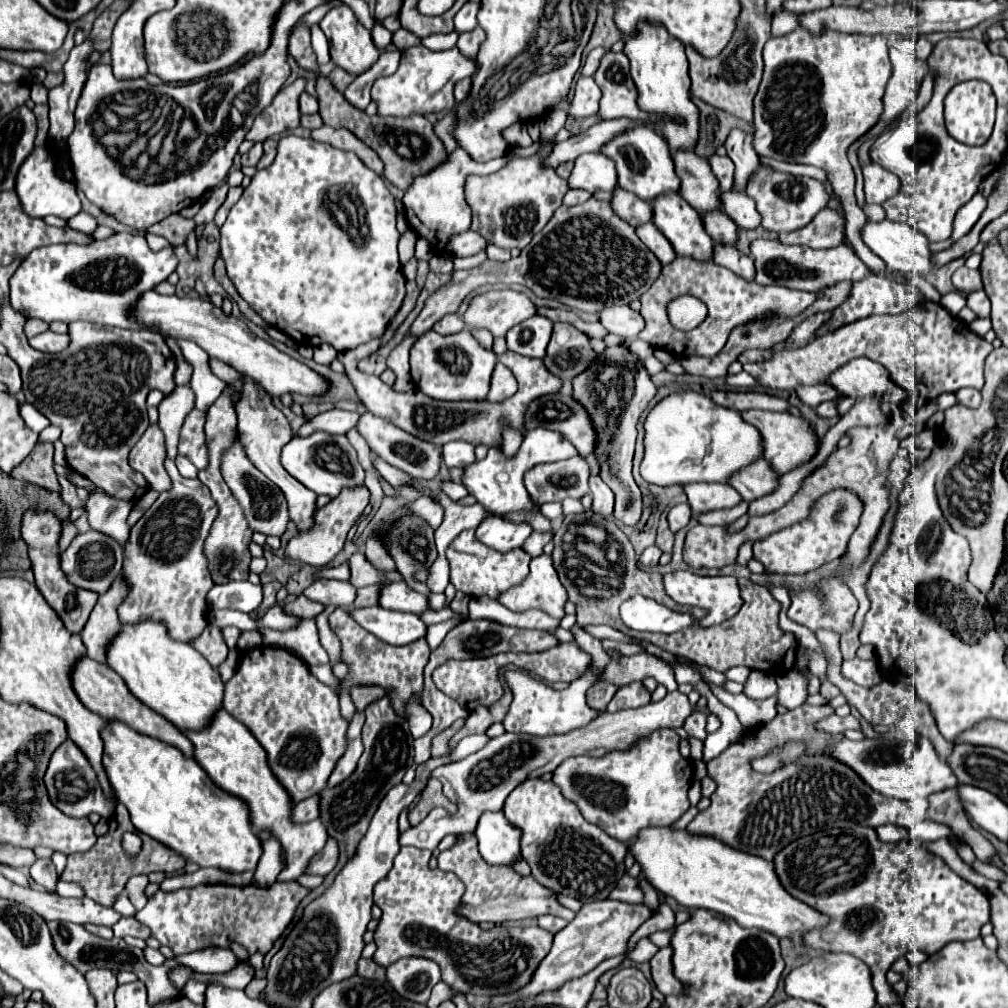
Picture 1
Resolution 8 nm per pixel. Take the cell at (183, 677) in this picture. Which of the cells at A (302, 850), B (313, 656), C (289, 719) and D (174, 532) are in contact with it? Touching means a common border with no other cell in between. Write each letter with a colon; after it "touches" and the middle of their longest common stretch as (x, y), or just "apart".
A: touches (205, 727)
B: apart
C: touches (223, 695)
D: touches (163, 624)

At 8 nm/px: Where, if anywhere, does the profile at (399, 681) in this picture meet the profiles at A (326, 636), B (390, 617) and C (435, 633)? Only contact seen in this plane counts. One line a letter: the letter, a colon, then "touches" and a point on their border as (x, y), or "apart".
A: touches (335, 633)
B: touches (379, 637)
C: touches (428, 644)

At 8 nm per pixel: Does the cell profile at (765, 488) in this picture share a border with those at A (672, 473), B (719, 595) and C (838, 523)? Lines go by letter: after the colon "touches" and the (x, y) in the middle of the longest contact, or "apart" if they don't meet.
A: touches (742, 469)
B: apart
C: apart

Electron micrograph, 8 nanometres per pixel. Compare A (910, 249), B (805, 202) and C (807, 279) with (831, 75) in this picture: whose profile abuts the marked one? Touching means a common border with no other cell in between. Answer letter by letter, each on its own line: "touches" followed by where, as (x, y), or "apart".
A: touches (866, 244)
B: touches (829, 189)
C: touches (861, 259)

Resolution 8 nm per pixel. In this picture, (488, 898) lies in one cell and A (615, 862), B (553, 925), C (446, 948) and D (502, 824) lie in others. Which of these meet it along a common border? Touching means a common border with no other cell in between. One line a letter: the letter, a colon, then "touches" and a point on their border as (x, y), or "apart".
A: touches (542, 885)
B: touches (552, 915)
C: touches (462, 896)
D: touches (485, 859)

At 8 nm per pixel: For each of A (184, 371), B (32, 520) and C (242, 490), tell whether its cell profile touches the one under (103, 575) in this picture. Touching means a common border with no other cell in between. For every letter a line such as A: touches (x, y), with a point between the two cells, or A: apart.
A: apart
B: touches (70, 582)
C: apart

